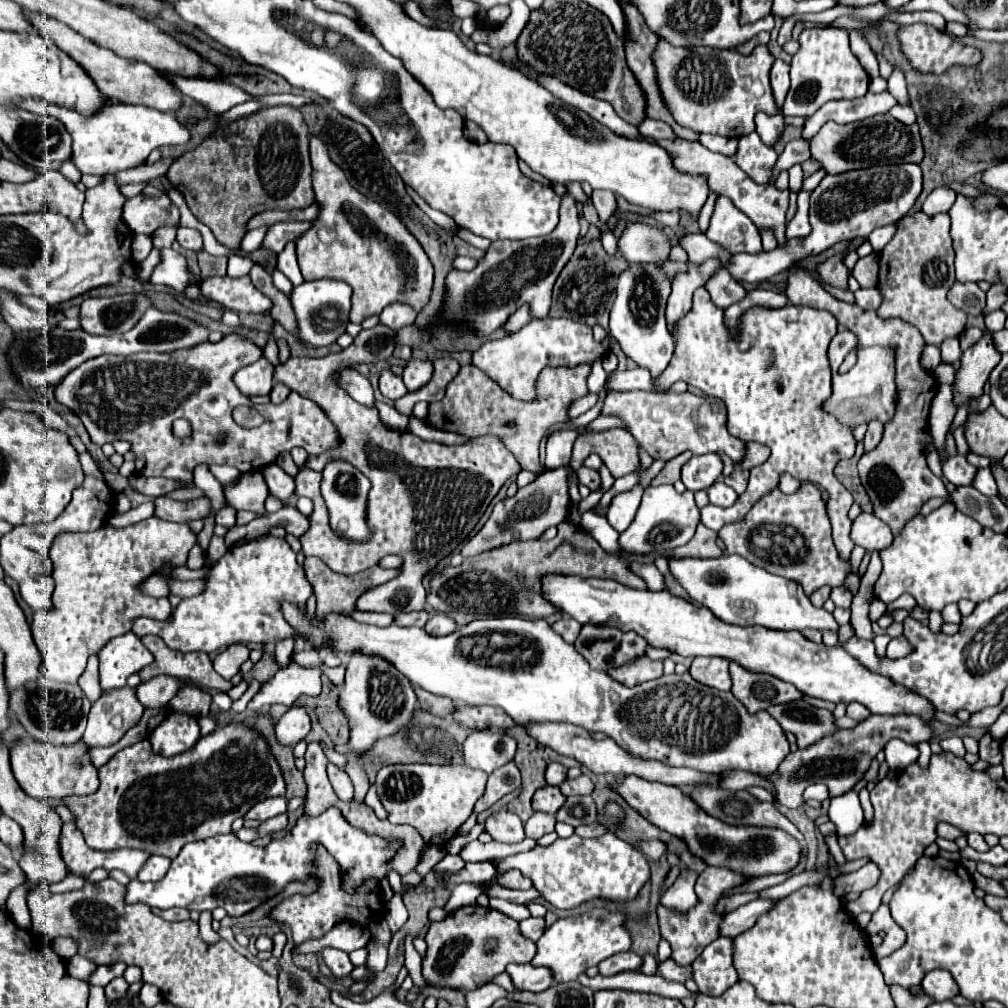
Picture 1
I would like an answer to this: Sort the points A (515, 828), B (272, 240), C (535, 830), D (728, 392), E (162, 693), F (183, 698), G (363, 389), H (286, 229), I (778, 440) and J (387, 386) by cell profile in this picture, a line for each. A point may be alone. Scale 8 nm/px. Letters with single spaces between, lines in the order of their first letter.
A
B H
C
D I
E
F
G
J

